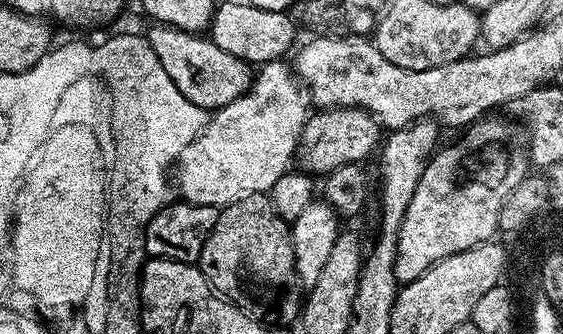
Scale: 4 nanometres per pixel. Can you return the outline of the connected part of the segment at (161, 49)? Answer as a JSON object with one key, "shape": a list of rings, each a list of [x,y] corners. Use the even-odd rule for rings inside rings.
{"shape":[[[154,23],[149,27],[151,29],[144,33],[146,40],[150,42],[156,59],[160,59],[160,67],[168,71],[168,79],[176,83],[180,95],[184,95],[188,103],[196,103],[196,107],[207,111],[217,111],[243,97],[249,89],[251,66],[236,59],[236,55],[228,55],[228,51],[216,47],[209,36],[189,33],[171,25]]]}

